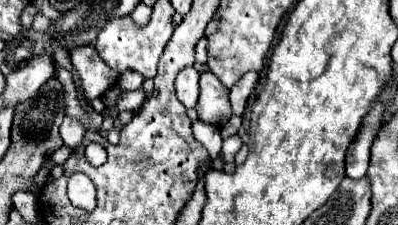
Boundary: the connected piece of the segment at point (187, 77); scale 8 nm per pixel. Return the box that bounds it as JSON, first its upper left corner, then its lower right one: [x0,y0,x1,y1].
[176,67,198,107]

